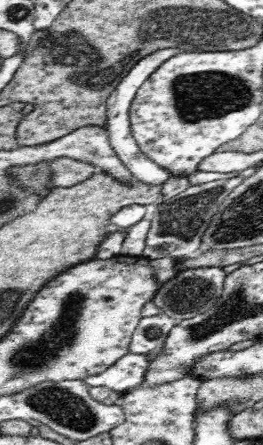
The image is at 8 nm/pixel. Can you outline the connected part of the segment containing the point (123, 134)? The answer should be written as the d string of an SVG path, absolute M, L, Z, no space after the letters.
M162 49L160 51L154 51L151 55L139 59L127 72L126 75L119 80L116 89L110 93L108 98L108 121L106 121L106 131L108 132L108 138L110 138L110 144L114 148L114 151L118 154L118 157L122 160L122 163L132 172L133 177L138 182L147 183L148 185L163 185L168 181L171 173L160 167L157 163L154 163L151 159L148 159L146 155L142 153L142 150L138 147L136 140L131 134L130 123L130 106L132 100L137 94L138 88L152 75L164 61L174 57L179 53L178 49Z

